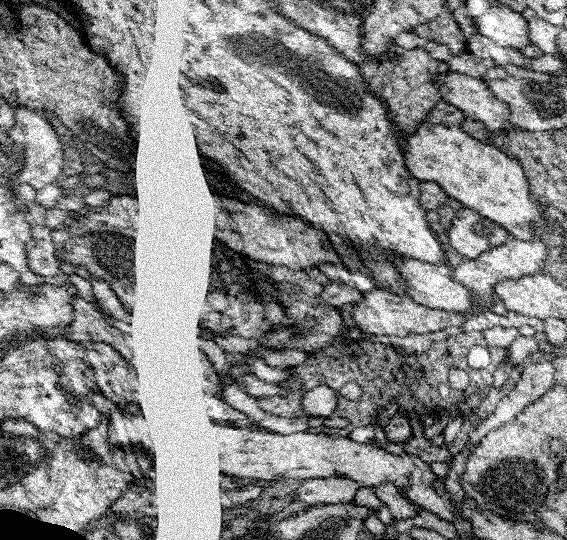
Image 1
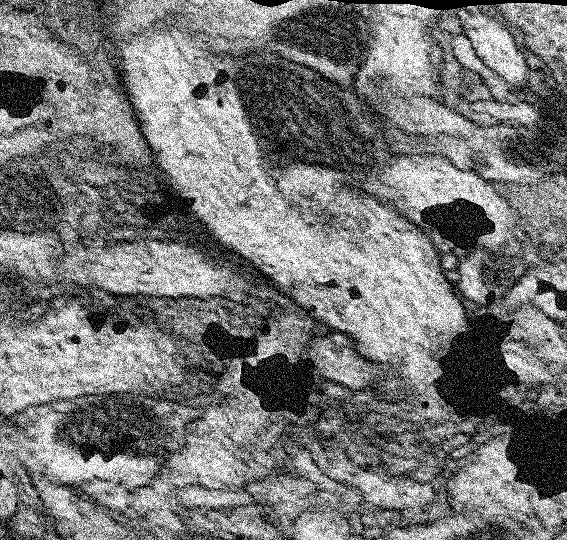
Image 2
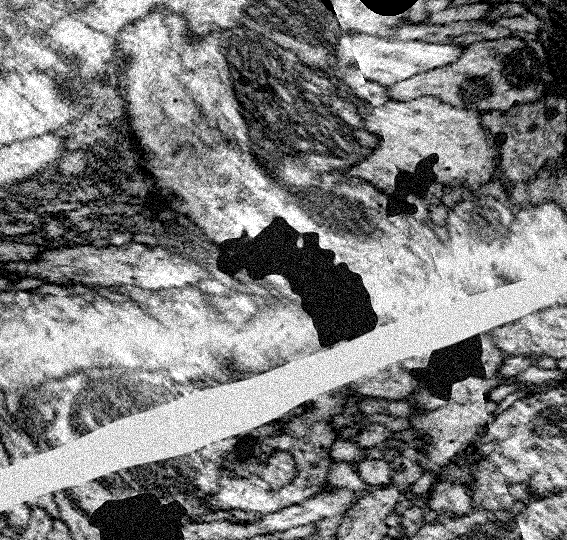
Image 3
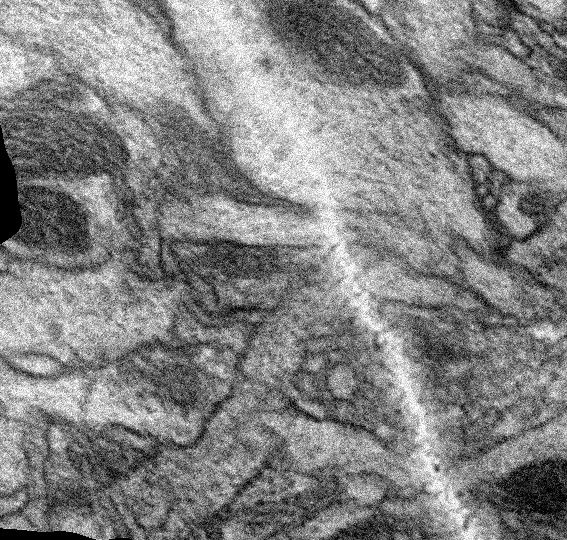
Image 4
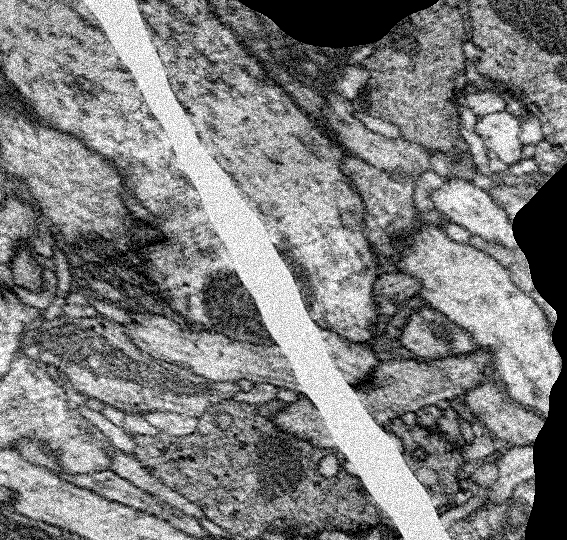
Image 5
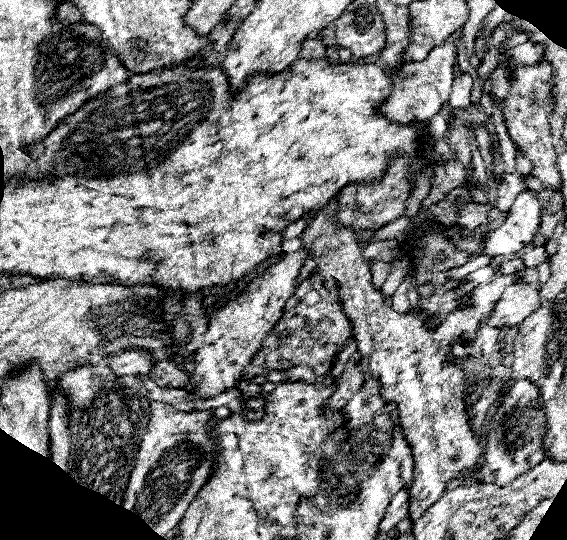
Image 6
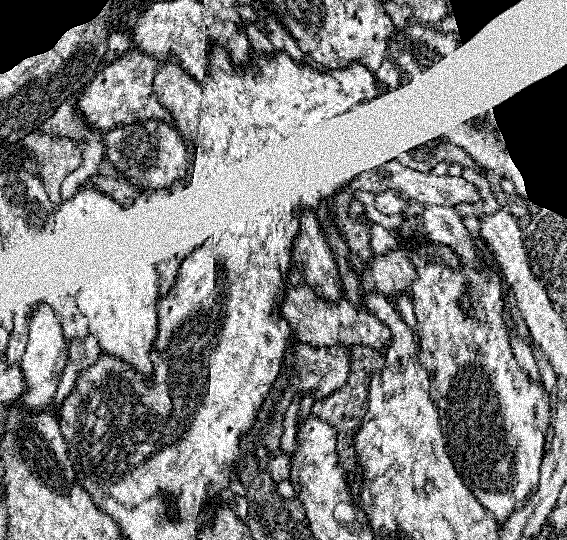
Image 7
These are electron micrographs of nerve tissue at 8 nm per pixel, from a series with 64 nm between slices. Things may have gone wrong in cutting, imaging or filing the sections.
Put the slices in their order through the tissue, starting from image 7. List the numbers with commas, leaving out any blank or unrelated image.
7, 3, 2, 6, 4, 1, 5

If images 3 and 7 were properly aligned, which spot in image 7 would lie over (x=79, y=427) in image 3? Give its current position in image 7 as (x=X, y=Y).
(x=509, y=478)

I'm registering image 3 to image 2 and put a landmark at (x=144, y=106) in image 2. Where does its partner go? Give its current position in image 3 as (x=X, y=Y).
(x=134, y=97)

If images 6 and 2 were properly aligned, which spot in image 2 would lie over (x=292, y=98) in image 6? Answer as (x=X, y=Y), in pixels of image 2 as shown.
(x=396, y=245)

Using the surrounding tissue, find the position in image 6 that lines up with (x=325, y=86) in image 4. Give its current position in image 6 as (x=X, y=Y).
(x=175, y=157)

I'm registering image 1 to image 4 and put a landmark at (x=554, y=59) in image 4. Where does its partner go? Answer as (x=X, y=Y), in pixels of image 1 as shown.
(x=509, y=77)

